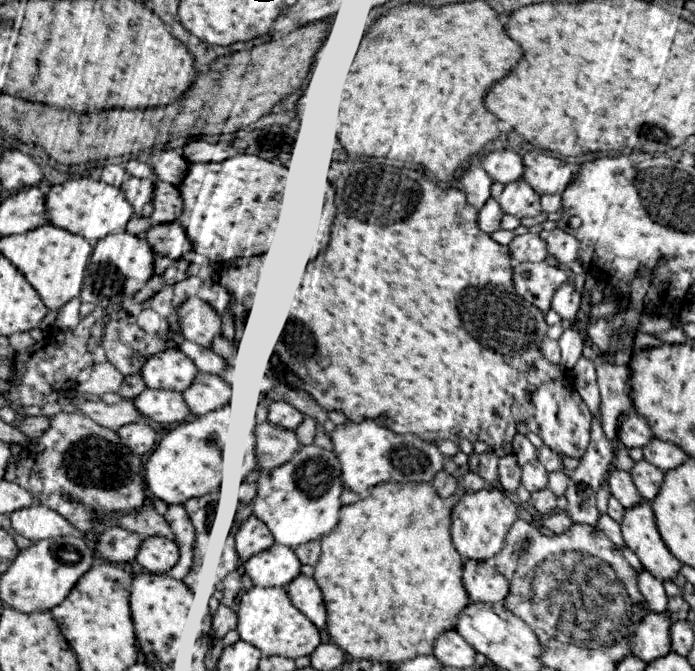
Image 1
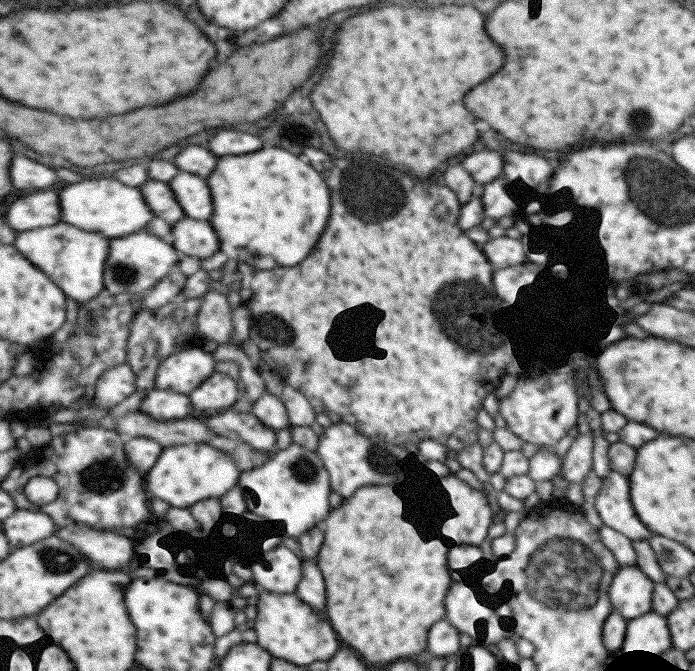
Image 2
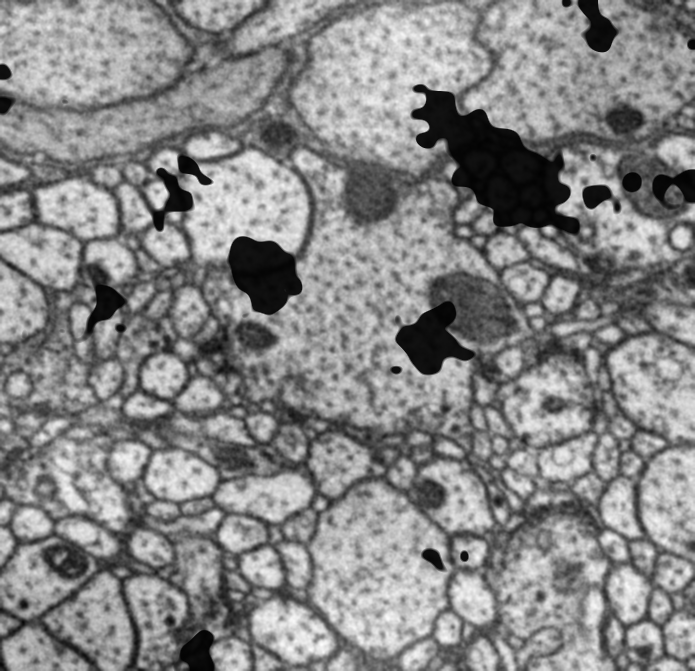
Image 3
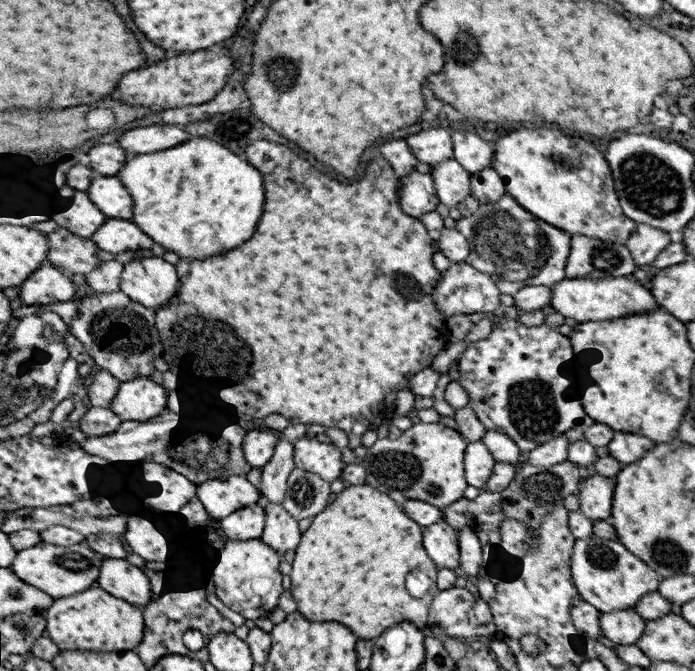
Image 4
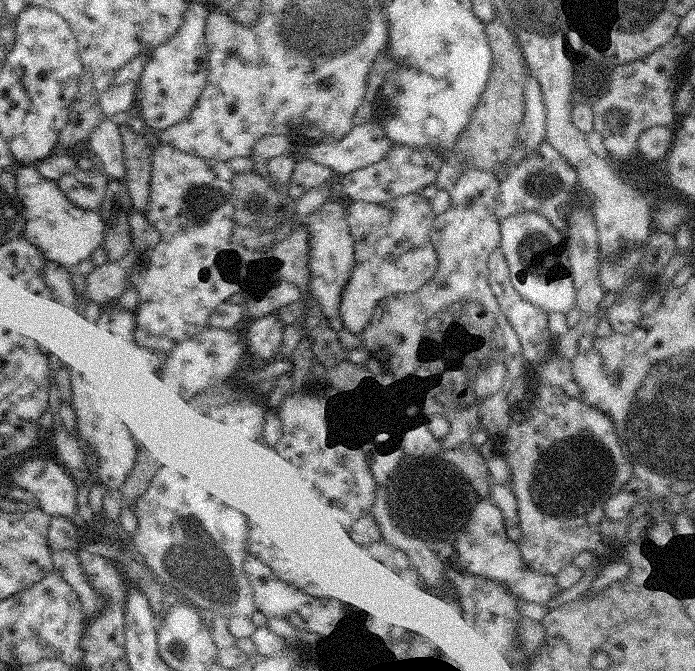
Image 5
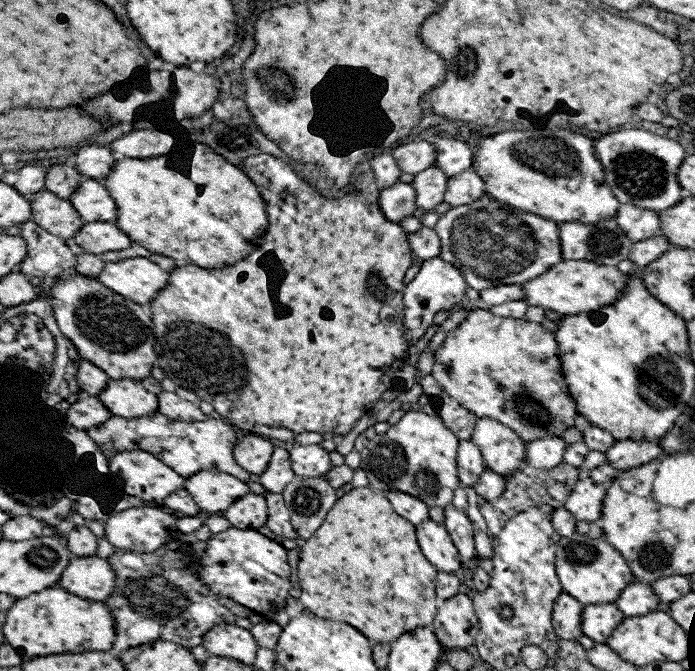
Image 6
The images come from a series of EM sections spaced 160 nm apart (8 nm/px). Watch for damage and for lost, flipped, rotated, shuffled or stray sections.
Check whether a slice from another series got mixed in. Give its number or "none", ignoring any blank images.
5

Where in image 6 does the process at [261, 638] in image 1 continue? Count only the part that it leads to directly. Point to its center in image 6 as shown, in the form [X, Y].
[333, 655]

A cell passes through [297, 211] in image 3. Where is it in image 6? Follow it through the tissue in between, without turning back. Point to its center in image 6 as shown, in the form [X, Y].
[191, 206]

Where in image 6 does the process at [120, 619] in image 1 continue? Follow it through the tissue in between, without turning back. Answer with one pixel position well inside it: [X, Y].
[52, 623]

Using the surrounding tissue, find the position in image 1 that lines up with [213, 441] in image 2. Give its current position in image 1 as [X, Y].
[204, 442]

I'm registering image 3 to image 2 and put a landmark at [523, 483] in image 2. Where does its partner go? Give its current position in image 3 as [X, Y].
[532, 482]

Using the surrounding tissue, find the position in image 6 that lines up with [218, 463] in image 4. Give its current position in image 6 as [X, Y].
[213, 464]

